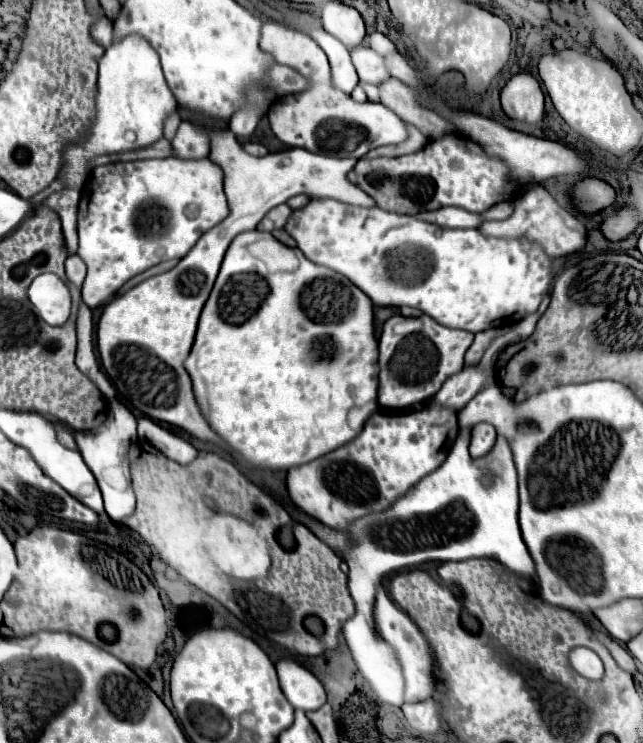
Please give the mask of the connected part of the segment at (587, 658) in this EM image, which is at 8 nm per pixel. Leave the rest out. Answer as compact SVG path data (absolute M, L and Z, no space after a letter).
M593 653L593 655L569 655L571 667L585 679L599 681L603 677L603 661Z

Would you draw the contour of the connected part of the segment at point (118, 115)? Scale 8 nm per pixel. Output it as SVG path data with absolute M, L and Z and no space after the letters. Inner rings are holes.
M137 35L125 37L113 47L107 47L105 55L99 59L95 103L97 111L91 121L91 131L87 131L87 135L83 135L83 139L77 143L69 143L63 151L59 169L63 177L63 189L81 189L91 171L93 157L145 149L157 143L163 137L165 119L177 111L177 101L165 83L159 55L145 39ZM129 133L135 137L133 143L129 143Z

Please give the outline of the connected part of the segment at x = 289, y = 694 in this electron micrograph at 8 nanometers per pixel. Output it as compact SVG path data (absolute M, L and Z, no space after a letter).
M281 659L275 667L277 667L281 691L295 709L313 711L327 701L323 685L305 667L297 665L291 659Z

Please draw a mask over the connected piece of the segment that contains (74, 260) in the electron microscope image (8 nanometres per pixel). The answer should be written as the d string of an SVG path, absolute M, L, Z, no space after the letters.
M77 254L67 257L65 273L67 279L81 290L87 273L87 267Z

